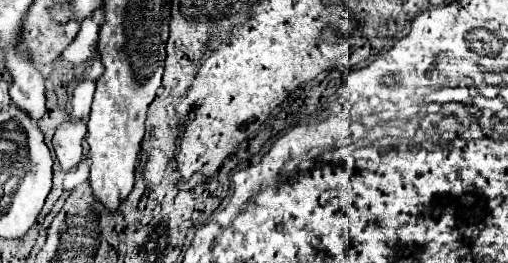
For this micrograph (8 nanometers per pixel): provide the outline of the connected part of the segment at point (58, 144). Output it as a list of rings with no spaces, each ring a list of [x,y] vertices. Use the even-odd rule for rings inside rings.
[[[67,119],[59,125],[53,137],[53,149],[65,171],[81,161],[81,141],[87,133],[85,119]]]

